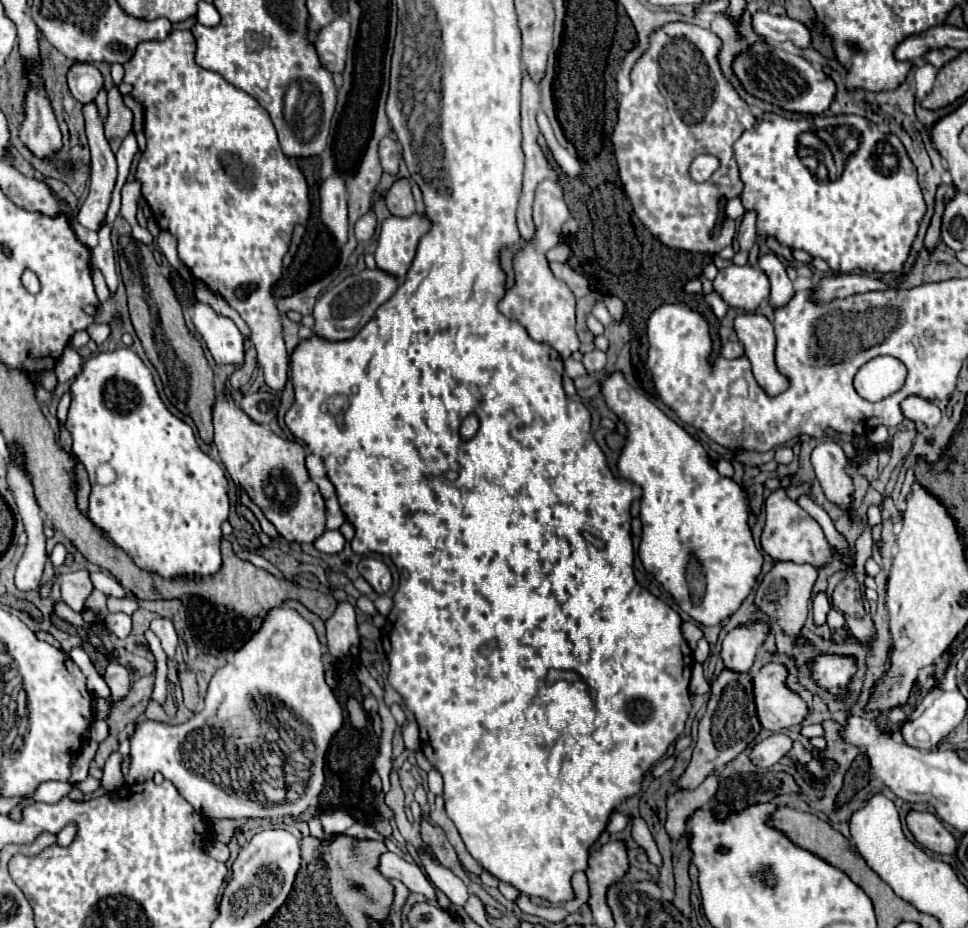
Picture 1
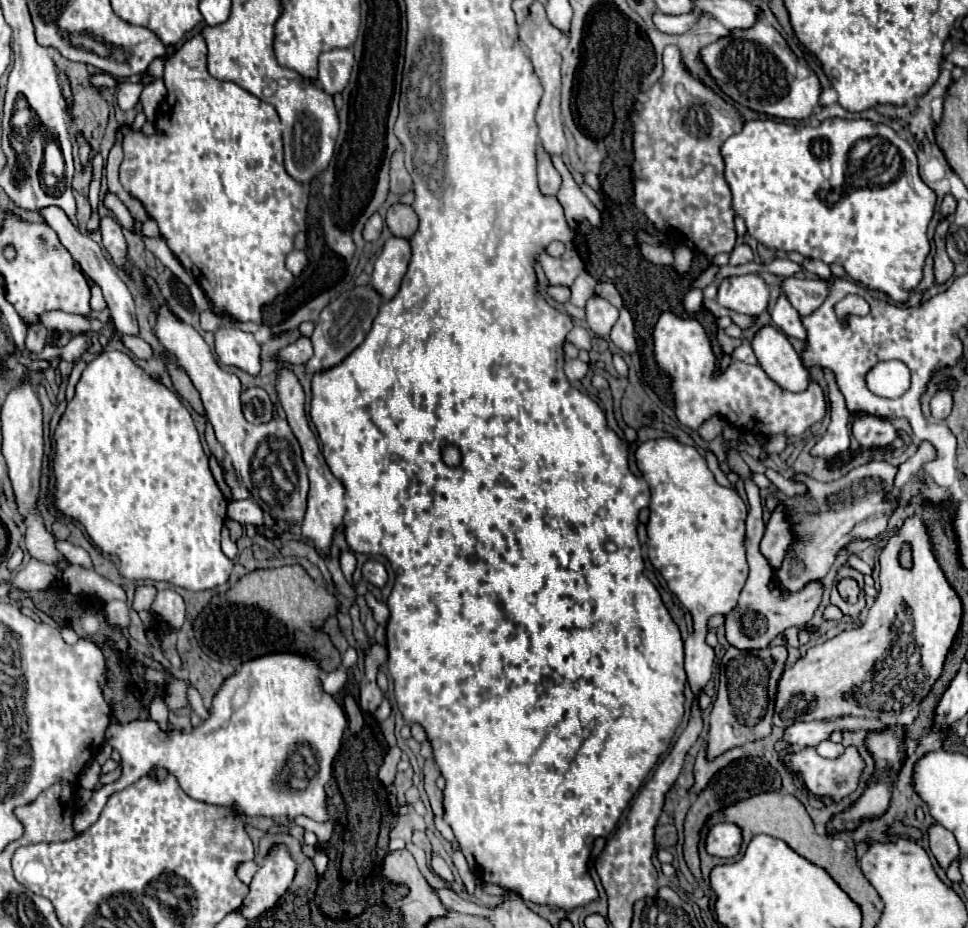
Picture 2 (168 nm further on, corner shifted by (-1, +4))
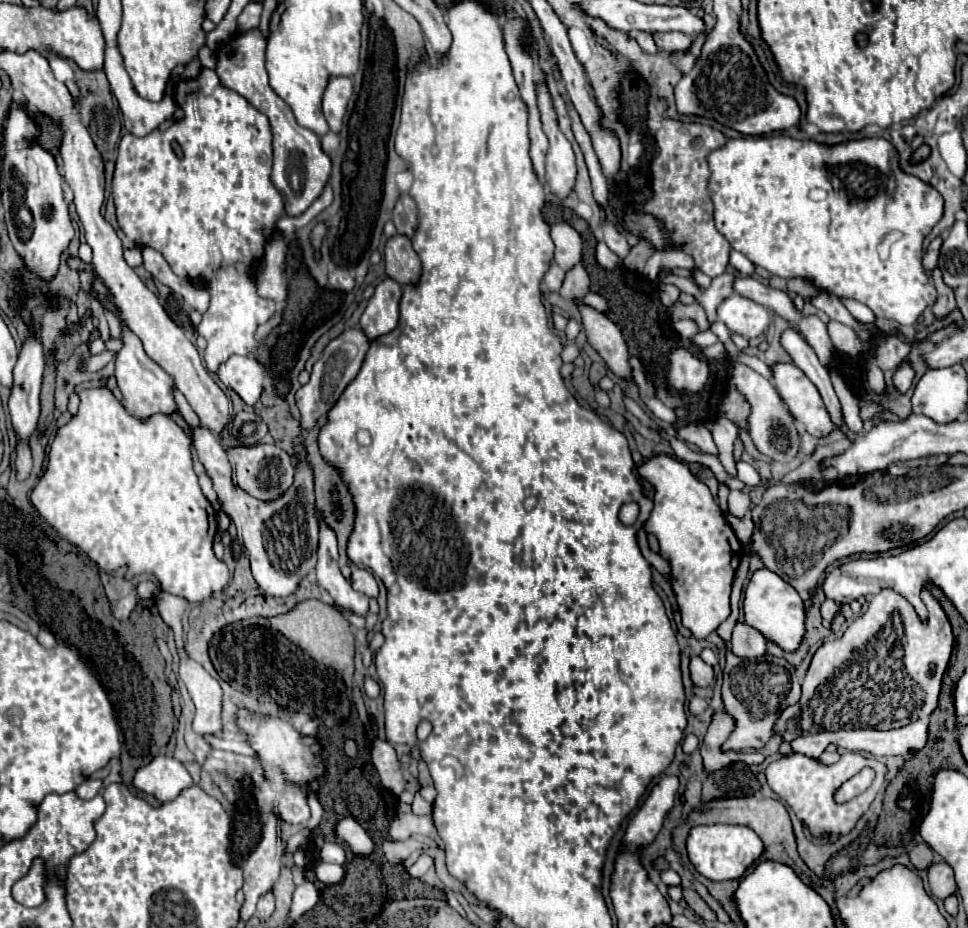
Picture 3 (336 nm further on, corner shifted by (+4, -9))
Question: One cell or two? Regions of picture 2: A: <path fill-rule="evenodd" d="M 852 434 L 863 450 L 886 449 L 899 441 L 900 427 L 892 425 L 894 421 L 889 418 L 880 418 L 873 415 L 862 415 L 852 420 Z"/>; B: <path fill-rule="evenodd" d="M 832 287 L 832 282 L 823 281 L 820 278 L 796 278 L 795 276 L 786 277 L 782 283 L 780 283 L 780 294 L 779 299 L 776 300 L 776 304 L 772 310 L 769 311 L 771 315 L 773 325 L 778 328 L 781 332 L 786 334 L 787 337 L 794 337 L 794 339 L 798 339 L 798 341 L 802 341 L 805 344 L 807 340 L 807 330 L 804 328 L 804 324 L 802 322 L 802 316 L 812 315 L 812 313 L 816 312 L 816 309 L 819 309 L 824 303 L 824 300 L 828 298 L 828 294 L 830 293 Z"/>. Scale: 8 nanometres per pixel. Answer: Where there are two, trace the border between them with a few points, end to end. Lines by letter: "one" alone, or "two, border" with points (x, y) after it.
A: one
B: two, border (783, 293), (791, 306), (801, 316)

